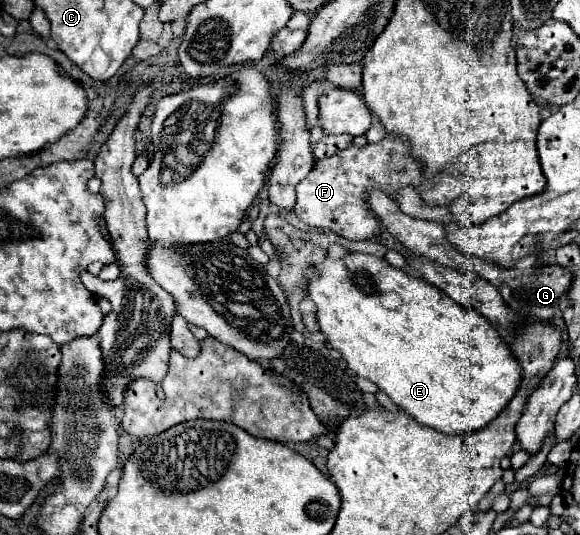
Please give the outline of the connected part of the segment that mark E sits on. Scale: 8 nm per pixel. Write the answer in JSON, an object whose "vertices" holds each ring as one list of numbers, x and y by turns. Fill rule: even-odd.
{"vertices":[[346,253,342,259,334,259,332,255,326,255,324,263,316,265,312,269,312,277,306,283,306,297,310,301,314,301,314,305,316,305,316,321,320,325,320,331,326,335,326,343,330,343,332,349,336,349,338,353,342,353,344,361,348,363,348,369,352,369,358,377,364,377,364,379,370,379,372,383,376,383,378,389,382,389,400,409,404,409,406,413,410,413,412,417,416,417,416,421,422,423,422,425,426,425,426,427,432,427,432,429,442,431,442,433,456,433,456,435,464,435,464,433,472,433,476,429,482,429,484,425,488,425,504,409,504,405,514,397,514,393,518,389,518,383,520,383,520,377,522,377,522,369,516,363,512,351,508,349,504,337,498,333,498,329,488,319,484,319,474,309,468,309,468,307,452,301,446,293,442,293,434,285,426,283,424,279,410,277,402,269,396,269,396,267,388,265,380,257,364,255,364,253],[386,291,394,291,394,293,398,293,402,297,402,305,398,309,390,311,390,309,382,307,380,295,386,293]]}

